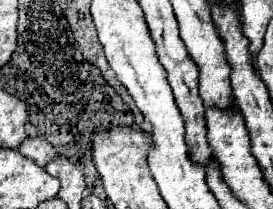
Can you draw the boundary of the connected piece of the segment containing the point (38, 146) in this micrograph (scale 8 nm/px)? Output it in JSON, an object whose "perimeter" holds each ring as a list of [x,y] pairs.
{"perimeter":[[[37,136],[37,138],[27,138],[21,146],[19,146],[19,152],[27,158],[31,158],[35,164],[39,166],[45,166],[51,158],[57,156],[55,148],[51,142],[47,142],[45,138]]]}

